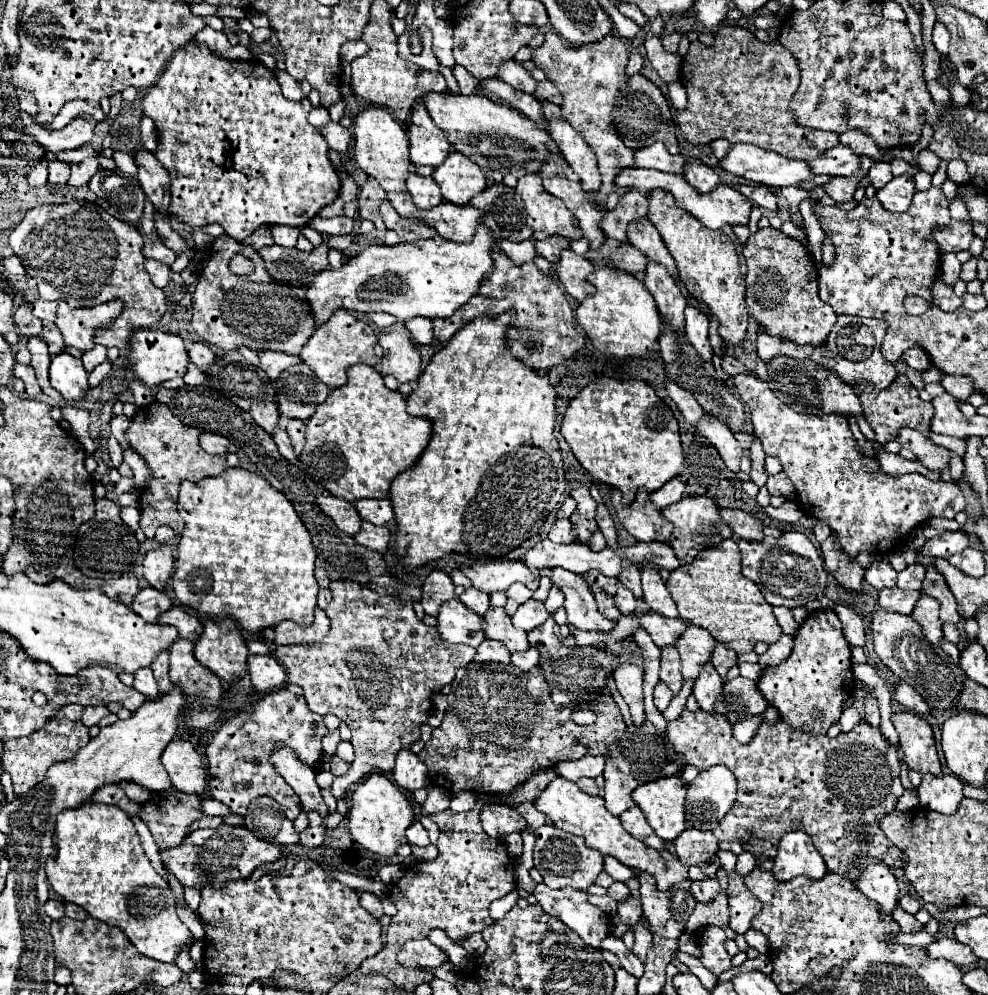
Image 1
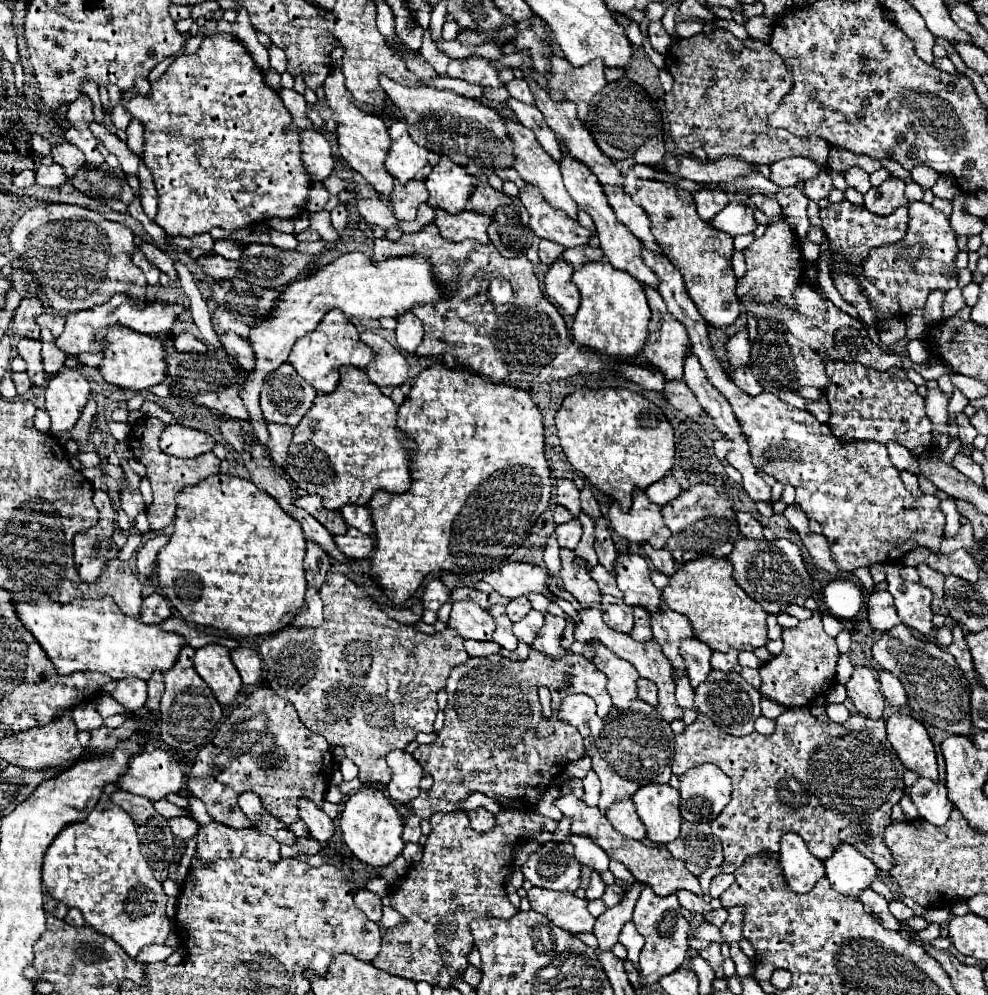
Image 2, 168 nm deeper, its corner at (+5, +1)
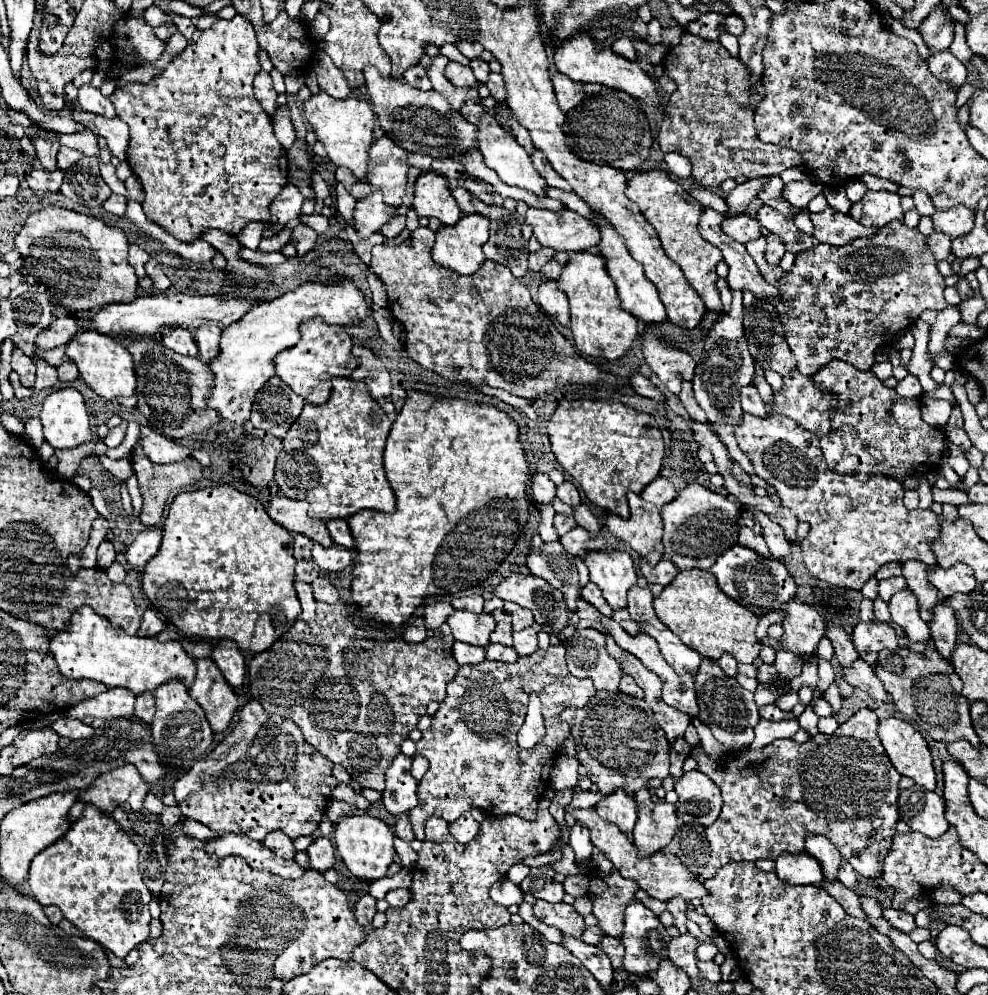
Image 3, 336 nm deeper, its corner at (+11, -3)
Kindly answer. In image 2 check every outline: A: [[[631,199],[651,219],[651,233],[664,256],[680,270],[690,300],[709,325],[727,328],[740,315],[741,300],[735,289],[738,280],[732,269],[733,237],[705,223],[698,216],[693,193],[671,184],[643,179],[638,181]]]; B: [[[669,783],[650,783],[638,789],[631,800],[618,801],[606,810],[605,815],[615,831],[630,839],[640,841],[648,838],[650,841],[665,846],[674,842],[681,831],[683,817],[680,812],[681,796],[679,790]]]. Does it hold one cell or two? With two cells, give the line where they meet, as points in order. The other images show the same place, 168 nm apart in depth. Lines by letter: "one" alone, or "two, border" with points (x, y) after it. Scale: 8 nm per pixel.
A: one
B: two, border (631, 799), (637, 816), (645, 826), (646, 837)

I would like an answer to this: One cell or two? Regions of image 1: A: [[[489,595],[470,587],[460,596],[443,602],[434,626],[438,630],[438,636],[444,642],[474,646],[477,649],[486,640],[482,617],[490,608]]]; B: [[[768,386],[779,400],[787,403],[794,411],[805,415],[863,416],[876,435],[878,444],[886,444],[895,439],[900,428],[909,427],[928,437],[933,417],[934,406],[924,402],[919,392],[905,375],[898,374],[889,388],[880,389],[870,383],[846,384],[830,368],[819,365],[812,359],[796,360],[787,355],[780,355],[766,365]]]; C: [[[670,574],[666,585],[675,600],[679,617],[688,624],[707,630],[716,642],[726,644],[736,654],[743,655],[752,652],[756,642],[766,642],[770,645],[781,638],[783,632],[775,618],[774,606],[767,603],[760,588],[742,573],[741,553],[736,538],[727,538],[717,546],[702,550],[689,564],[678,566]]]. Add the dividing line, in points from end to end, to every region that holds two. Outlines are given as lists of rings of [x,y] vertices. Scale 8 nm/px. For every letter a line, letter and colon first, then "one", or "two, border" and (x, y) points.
A: two, border (458, 597), (469, 607), (481, 617)
B: two, border (851, 385), (851, 388), (858, 395), (864, 414)
C: one

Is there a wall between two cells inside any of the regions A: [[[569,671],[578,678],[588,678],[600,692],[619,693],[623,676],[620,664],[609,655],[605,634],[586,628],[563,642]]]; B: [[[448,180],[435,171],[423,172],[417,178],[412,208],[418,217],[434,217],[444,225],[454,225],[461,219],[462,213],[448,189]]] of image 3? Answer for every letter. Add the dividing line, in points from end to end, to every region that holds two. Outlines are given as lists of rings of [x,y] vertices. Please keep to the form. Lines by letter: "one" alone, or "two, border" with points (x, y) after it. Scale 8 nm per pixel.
A: one
B: one

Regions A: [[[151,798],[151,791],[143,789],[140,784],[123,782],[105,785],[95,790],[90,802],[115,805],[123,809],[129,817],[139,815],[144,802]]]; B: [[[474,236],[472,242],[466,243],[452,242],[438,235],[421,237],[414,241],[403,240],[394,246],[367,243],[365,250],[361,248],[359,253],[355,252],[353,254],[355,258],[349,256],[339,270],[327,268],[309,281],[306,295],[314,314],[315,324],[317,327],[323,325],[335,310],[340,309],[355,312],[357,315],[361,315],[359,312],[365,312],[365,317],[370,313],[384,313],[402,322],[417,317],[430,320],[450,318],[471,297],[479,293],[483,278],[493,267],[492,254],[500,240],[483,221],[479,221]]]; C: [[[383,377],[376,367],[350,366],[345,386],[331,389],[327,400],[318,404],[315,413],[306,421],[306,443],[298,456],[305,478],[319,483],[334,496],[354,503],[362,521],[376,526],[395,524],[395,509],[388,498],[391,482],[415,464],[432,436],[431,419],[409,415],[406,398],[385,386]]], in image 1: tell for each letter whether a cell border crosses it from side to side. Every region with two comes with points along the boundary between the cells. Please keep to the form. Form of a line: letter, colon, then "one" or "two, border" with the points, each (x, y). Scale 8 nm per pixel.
A: two, border (119, 783), (124, 793), (141, 805)
B: one
C: two, border (387, 498), (364, 497), (354, 503)

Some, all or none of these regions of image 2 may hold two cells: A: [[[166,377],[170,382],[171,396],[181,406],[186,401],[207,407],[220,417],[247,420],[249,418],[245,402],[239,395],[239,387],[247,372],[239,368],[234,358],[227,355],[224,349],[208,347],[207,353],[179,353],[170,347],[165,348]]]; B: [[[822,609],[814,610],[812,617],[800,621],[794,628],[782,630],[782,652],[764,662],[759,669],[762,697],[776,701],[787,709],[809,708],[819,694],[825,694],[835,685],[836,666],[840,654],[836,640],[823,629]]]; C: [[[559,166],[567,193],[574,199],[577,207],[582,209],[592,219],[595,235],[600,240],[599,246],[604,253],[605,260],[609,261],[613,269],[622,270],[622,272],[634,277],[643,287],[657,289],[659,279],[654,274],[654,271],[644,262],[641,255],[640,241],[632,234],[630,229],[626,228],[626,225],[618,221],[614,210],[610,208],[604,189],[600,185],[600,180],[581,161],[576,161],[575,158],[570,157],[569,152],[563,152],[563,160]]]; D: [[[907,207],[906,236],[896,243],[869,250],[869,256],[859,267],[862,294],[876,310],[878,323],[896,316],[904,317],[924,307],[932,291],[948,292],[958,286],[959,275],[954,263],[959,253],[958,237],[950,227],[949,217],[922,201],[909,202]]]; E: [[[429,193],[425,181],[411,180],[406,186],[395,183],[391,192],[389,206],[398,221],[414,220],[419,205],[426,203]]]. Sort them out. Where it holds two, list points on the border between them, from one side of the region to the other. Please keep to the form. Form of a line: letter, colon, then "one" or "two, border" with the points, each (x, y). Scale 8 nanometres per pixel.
A: one
B: one
C: one
D: one
E: one

